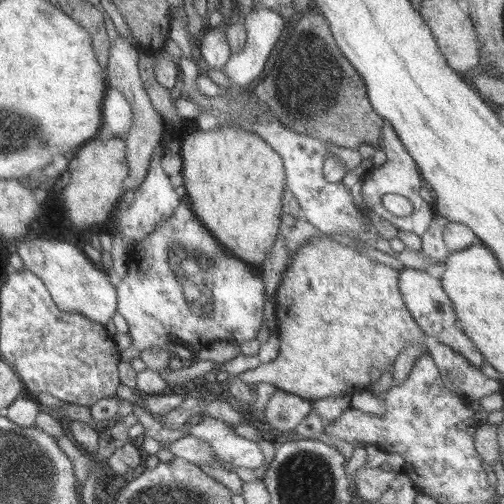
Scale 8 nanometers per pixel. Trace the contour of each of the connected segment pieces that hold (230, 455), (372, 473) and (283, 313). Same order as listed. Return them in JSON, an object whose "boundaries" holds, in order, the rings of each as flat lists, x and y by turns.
{"boundaries":[[[205,416,199,425,188,426,188,435,208,441,218,458,233,469,242,467,254,471,266,460,258,442,236,434,234,427,223,420]],[[363,466,354,472,355,478,354,489,355,493,359,494,364,500,369,503,374,503,380,500,382,494,388,490,391,483,396,479,398,473,386,472,379,468,368,469]],[[323,235,320,240,312,240,308,244,304,244,302,248,298,248,290,260,287,262,285,269,281,272,282,282,279,282,279,286,276,288,274,301,276,301,276,330,278,330,278,337,280,338,279,354,278,357,268,364,260,364,256,369,240,373,237,376,230,376,225,382,220,383,220,387,226,392,227,388,230,386,230,382,234,378,240,378,243,382,246,382,250,386,255,386,259,383,265,383,276,386,279,390,300,396,308,401,321,400,322,398,327,398,328,396,339,396,340,394,356,394,360,391,366,390,366,388,371,388,372,382,370,381,370,369,375,368,382,373,392,367,396,358,401,355,401,351,408,344,421,344,427,352,425,355,429,355,429,349,427,348,428,337,419,328,418,323,414,321,410,311,406,309,404,305,404,297,398,289,398,270,386,264,380,264,376,262,374,258,370,260,368,256,364,256,360,250,352,248,352,246,346,246,341,244,337,237,329,238]]]}

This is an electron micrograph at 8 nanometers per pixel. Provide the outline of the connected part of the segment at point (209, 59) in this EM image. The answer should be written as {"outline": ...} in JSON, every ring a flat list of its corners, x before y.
{"outline":[[223,26,214,29,205,28,201,33,198,47,202,58,212,69,222,70,222,67,230,60,230,45]]}

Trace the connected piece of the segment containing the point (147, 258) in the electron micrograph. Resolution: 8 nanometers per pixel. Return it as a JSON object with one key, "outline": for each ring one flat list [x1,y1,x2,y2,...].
{"outline":[[175,213,166,217,164,221,160,221,156,225,156,229,146,235,144,239,138,241,131,255,126,258,128,265,128,272,121,278,121,283,118,283,115,287,117,291,117,308,118,314,121,314,127,321,130,327,131,336,131,348,120,351,122,361,131,362,135,358,139,358,142,350,146,348,152,348,153,346,160,346,164,350,173,352,173,346,180,344,182,346,194,349,197,347,208,346,210,343,216,340,228,340,235,341,238,344,247,342,248,340,254,340,257,338,257,334,263,326,263,310,265,307,266,297,266,285,264,285,264,279,262,279,260,268,256,266,248,265,248,263,240,260,232,252,228,251,226,247,222,246,214,238,206,227,204,227,196,215,192,215,191,219,186,222,181,222,176,218]]}

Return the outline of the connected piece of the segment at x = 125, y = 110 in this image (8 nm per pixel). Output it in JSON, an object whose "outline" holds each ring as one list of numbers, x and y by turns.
{"outline":[[106,86,106,94,102,101,102,124,111,137,125,141,134,122,132,103,126,99,124,93,113,86]]}

